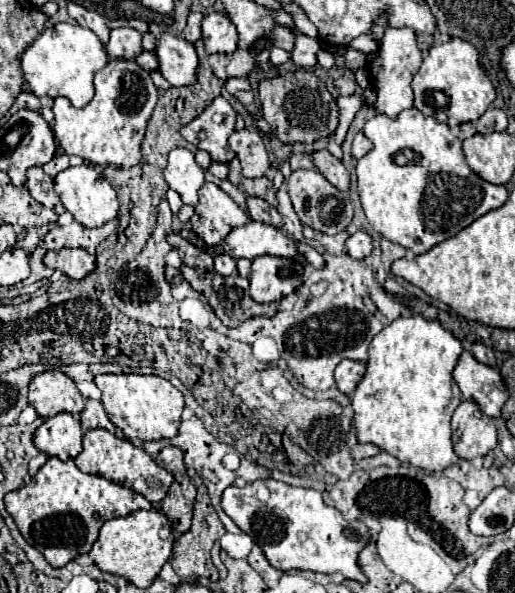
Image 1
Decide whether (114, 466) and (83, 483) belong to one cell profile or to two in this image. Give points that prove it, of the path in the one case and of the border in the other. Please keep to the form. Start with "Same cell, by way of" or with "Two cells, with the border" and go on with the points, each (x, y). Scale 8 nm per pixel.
Two cells, with the border (74, 459), (75, 466), (81, 472), (103, 476), (103, 478), (107, 478), (111, 482), (116, 482), (118, 485), (133, 489), (154, 504)

